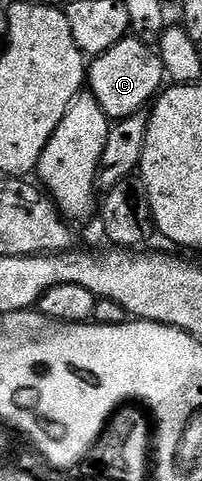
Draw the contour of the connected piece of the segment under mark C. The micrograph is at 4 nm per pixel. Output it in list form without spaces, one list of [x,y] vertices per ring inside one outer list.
[[[128,37],[113,45],[113,49],[90,60],[87,83],[108,119],[128,119],[130,115],[140,114],[160,94],[165,83],[163,62],[159,60],[158,50],[150,42]]]

